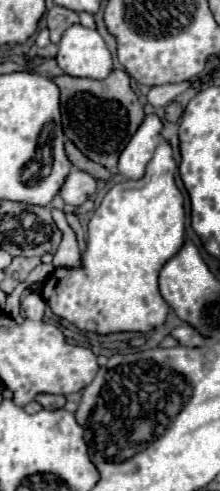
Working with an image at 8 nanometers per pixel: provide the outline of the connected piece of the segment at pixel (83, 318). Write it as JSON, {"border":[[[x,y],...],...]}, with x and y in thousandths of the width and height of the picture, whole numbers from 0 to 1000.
{"border":[[[759,289],[714,297],[695,326],[668,334],[641,367],[523,375],[432,428],[405,452],[395,505],[368,517],[368,538],[341,546],[259,546],[186,582],[186,603],[223,619],[250,644],[323,656],[359,672],[432,680],[523,676],[686,676],[732,664],[759,648],[768,619],[741,611],[714,587],[714,558],[741,538],[805,517],[832,501],[841,473],[841,428],[832,399],[795,379],[795,326],[786,305]]]}

